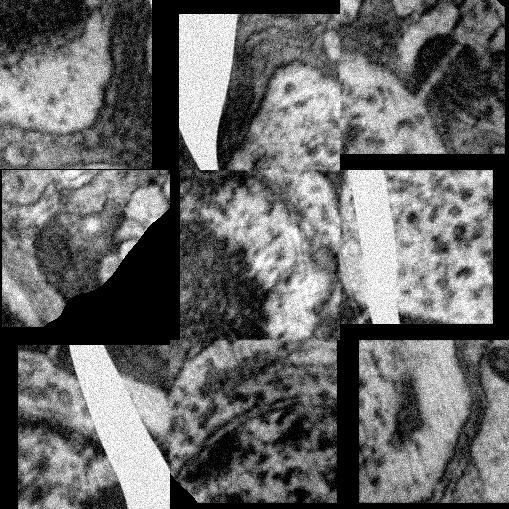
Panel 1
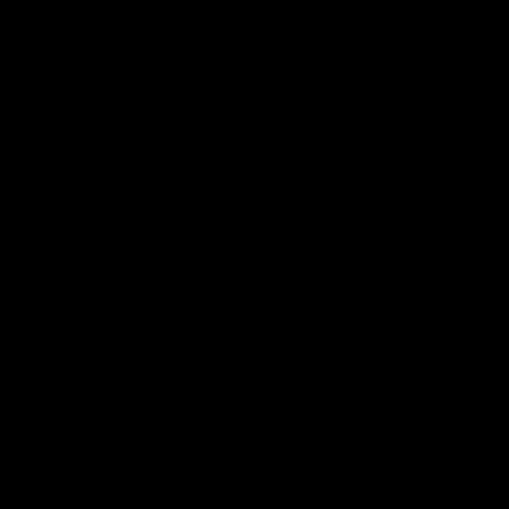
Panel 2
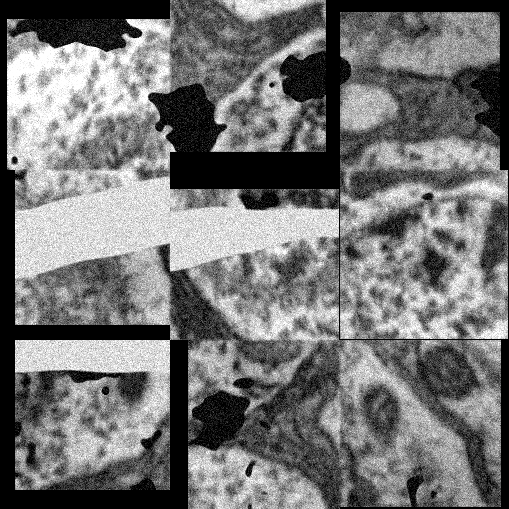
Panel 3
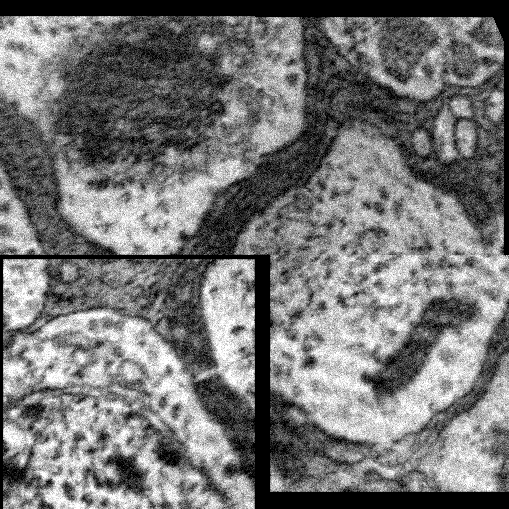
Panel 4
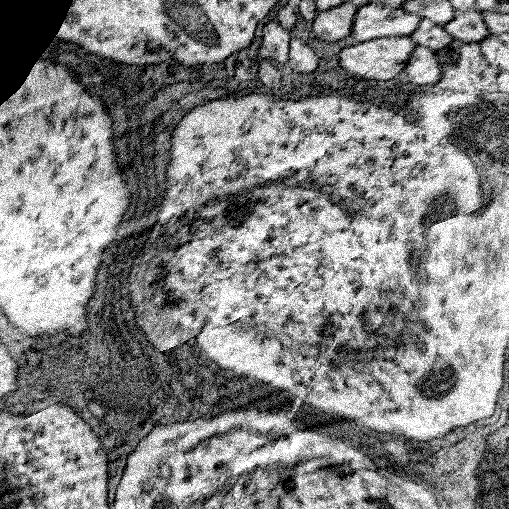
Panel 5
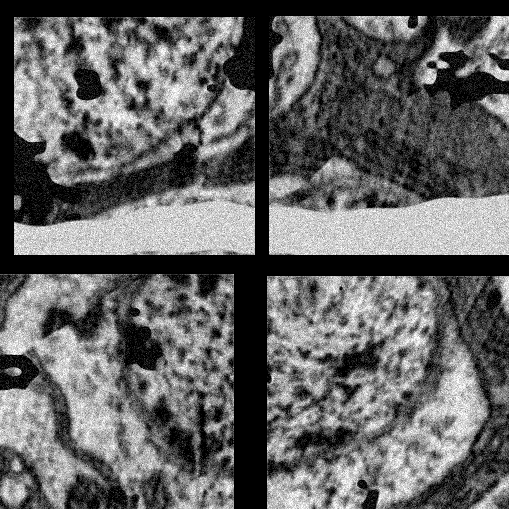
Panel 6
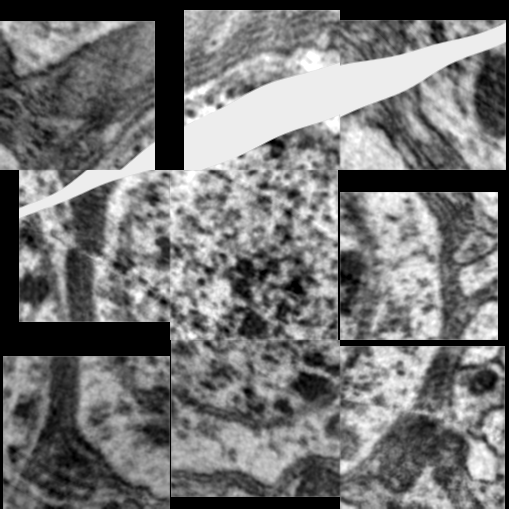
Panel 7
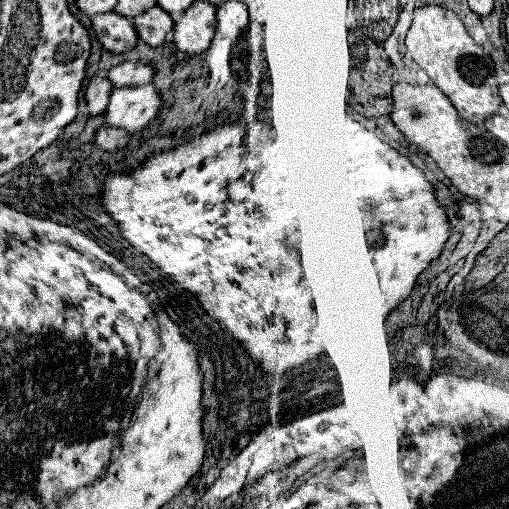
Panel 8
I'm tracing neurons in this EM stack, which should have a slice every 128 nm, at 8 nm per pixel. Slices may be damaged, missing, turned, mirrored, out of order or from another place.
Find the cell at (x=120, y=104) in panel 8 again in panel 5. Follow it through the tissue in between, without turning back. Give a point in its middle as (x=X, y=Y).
(x=276, y=40)

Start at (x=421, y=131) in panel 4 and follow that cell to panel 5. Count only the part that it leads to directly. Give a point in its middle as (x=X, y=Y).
(x=269, y=76)

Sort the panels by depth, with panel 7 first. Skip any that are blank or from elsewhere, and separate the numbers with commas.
7, 6, 5, 3, 4, 1, 8

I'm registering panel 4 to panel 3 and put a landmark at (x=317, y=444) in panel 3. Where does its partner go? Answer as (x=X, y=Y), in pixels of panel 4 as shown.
(x=319, y=102)

